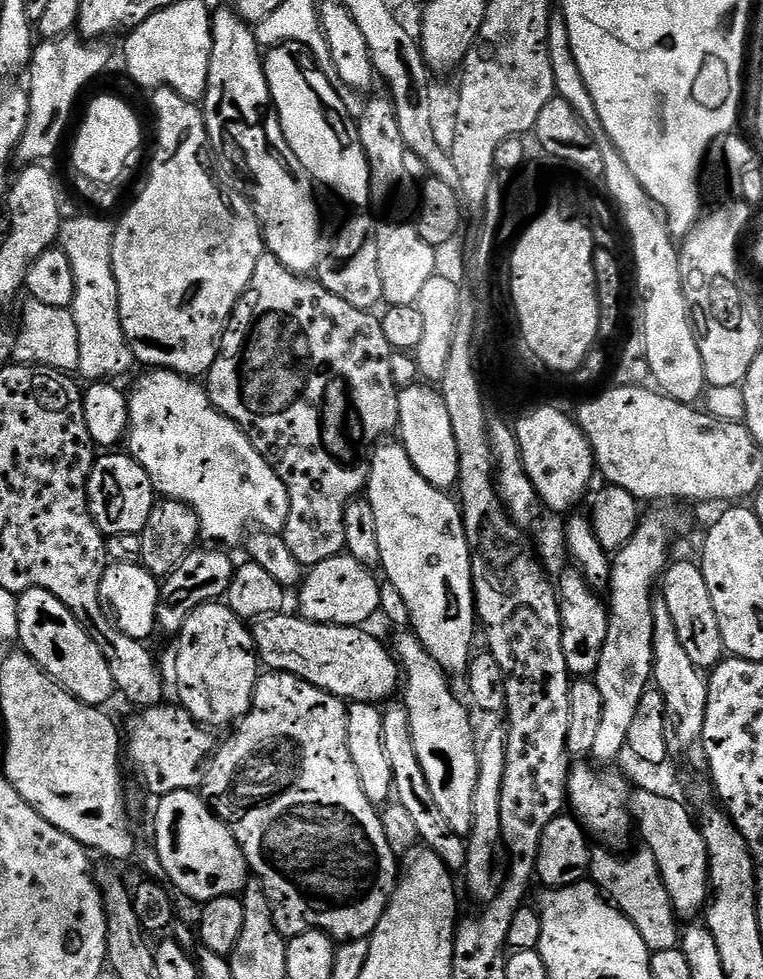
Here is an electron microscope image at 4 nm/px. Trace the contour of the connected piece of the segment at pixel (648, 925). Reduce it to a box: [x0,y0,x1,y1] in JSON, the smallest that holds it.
[588,848,680,953]

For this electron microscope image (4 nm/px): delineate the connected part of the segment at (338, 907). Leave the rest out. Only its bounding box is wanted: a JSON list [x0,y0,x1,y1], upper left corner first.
[202,671,398,942]

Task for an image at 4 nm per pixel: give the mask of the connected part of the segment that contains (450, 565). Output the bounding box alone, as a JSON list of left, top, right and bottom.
[366,442,478,677]

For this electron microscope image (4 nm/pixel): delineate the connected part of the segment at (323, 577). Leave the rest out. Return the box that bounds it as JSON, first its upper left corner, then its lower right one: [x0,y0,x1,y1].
[299,554,381,628]

